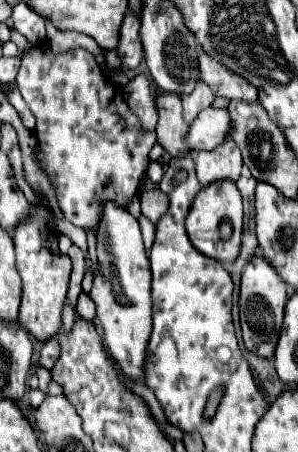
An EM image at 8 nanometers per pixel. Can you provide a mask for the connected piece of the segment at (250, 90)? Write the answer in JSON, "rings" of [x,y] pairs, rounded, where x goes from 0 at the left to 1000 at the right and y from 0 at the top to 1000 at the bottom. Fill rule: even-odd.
{"rings":[[[671,117],[671,162],[678,179],[698,184],[725,215],[812,219],[846,228],[866,223],[866,201],[859,192],[846,192],[846,184],[832,184],[812,166],[758,157],[752,144],[725,139],[725,131],[698,126],[691,117]]]}

